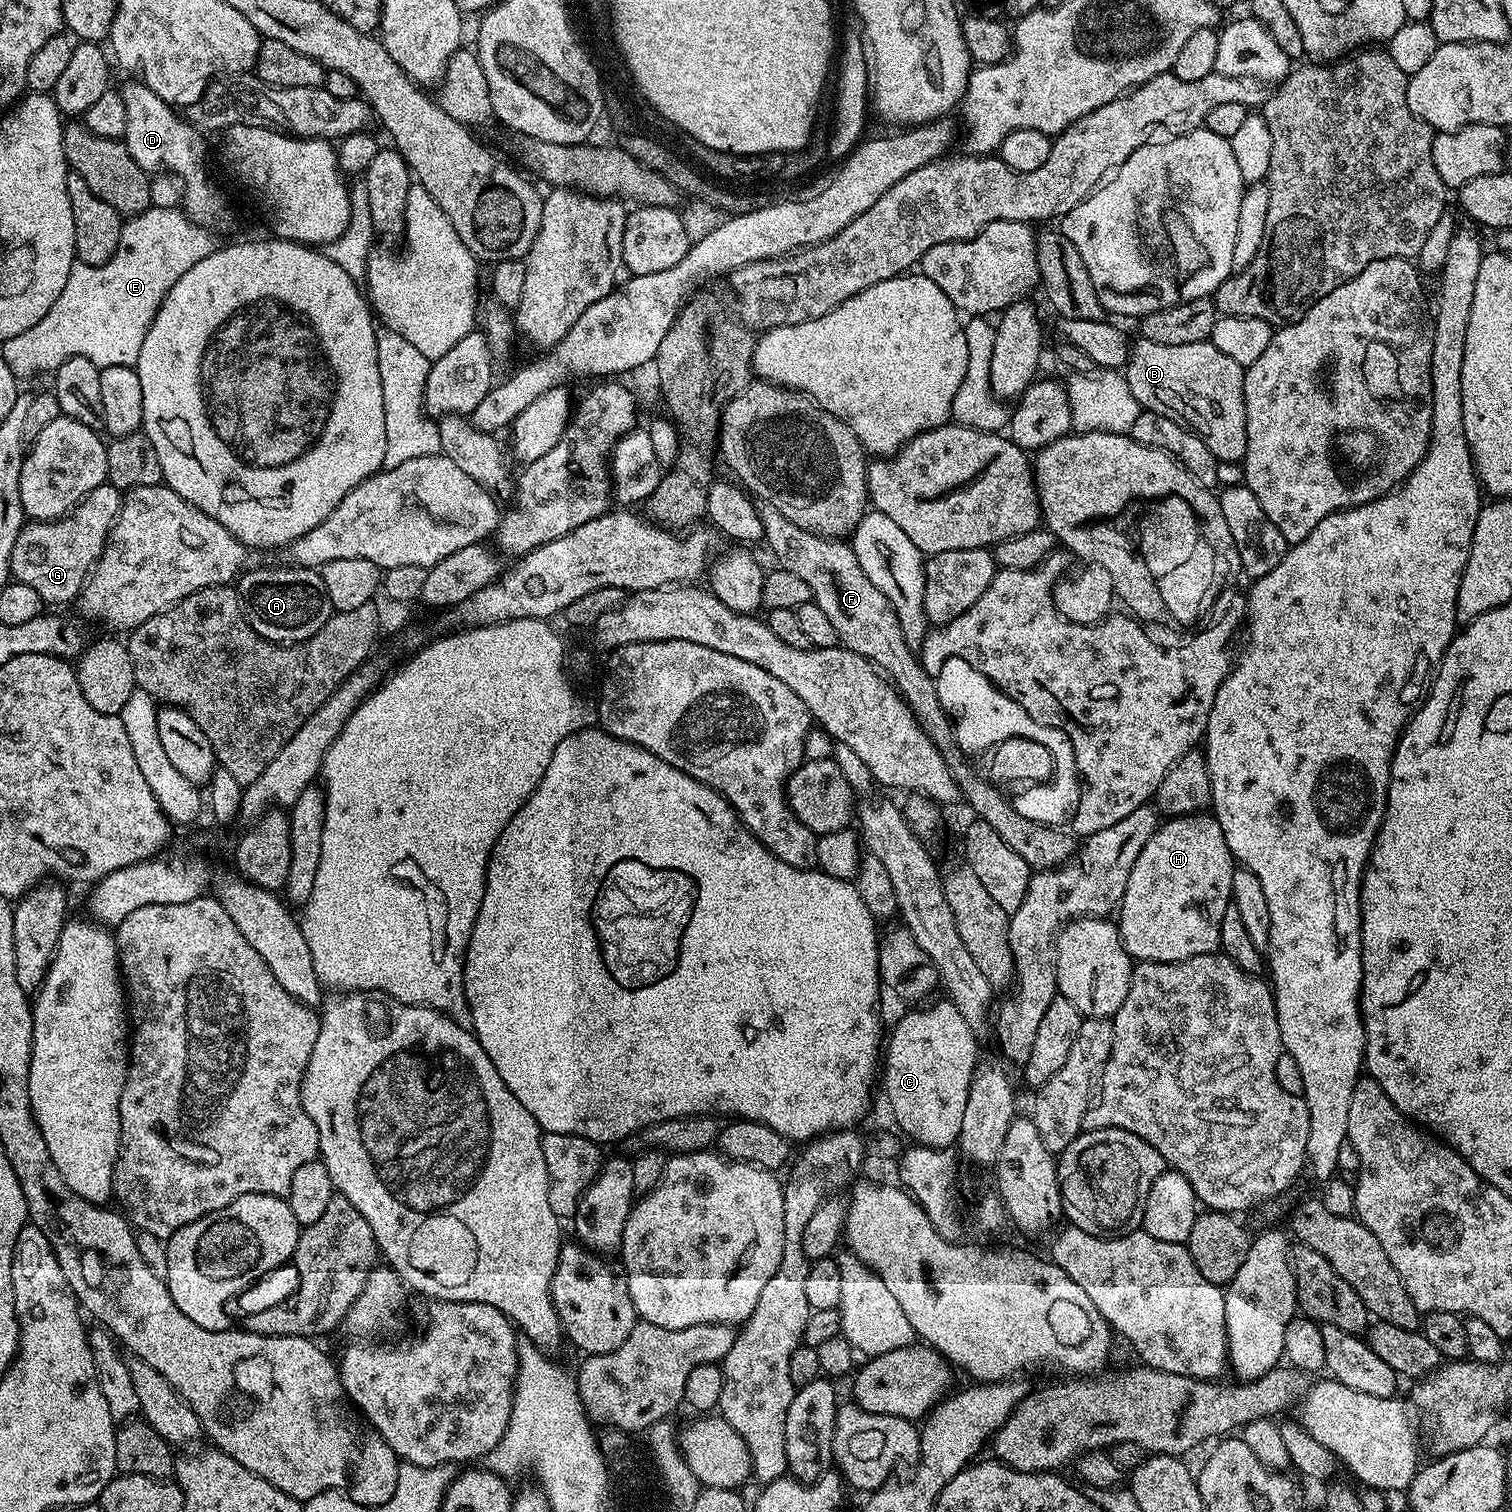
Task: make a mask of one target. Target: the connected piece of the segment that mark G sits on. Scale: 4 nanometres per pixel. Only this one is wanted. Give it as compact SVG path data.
M105 482L76 505L69 515L25 523L10 554L11 579L31 586L45 605L68 604L71 600L73 603L100 561L122 505L124 496L121 489Z

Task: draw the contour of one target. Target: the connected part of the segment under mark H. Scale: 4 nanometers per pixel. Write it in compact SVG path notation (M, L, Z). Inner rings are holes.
M1197 814L1165 819L1150 842L1142 846L1142 854L1138 854L1138 862L1134 862L1130 870L1124 896L1120 899L1120 937L1133 961L1153 960L1173 964L1217 951L1220 946L1222 914L1226 914L1232 899L1233 871L1230 846L1226 846L1226 834L1222 834L1222 826L1218 826L1215 816Z

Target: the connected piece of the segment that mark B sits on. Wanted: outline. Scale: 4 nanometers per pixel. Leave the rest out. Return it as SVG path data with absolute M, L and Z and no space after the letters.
M1143 338L1137 339L1131 345L1128 363L1126 365L1126 377L1130 386L1130 391L1134 394L1134 398L1140 403L1141 409L1149 412L1157 412L1166 418L1170 418L1174 422L1184 425L1191 430L1196 436L1200 436L1206 442L1206 446L1210 450L1210 454L1216 456L1217 461L1228 464L1239 465L1246 454L1246 398L1244 397L1244 374L1246 371L1245 365L1234 362L1234 358L1229 358L1227 354L1222 354L1222 350L1218 350L1218 346L1212 344L1211 339L1203 340L1202 342L1190 342L1186 346L1162 346L1158 342L1150 342Z

